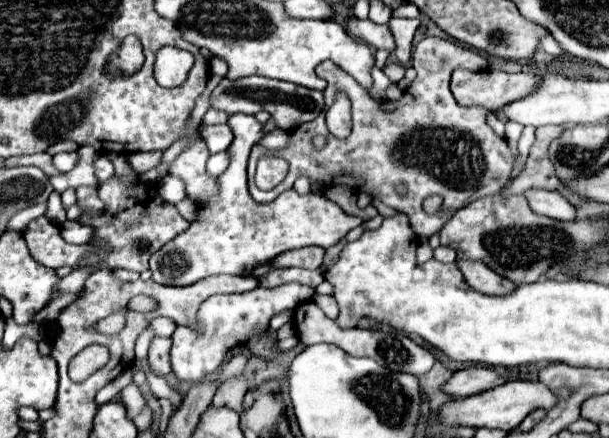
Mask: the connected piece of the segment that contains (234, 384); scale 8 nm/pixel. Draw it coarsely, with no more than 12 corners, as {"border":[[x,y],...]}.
{"border":[[237,375],[223,383],[213,405],[227,405],[241,413],[247,377]]}

